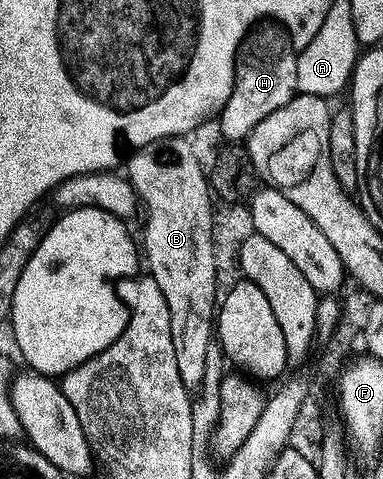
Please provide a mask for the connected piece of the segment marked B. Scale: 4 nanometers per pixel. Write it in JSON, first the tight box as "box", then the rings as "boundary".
{"box":[125,137,218,389],"boundary":[[[175,137],[173,139],[157,139],[154,143],[149,143],[143,147],[137,148],[127,158],[125,178],[130,180],[130,184],[137,193],[141,206],[146,211],[146,228],[142,231],[142,239],[140,238],[140,247],[144,252],[144,263],[148,266],[148,273],[156,281],[156,285],[160,285],[160,293],[164,293],[164,301],[168,301],[168,321],[172,321],[172,350],[176,353],[176,369],[180,369],[180,381],[184,381],[187,389],[201,388],[206,381],[206,362],[208,361],[208,347],[216,335],[216,310],[218,307],[218,286],[215,275],[215,245],[213,243],[213,219],[216,210],[215,204],[210,204],[212,200],[212,188],[208,182],[207,172],[204,170],[203,160],[194,152],[194,147],[190,144],[191,140],[186,137]]]}

